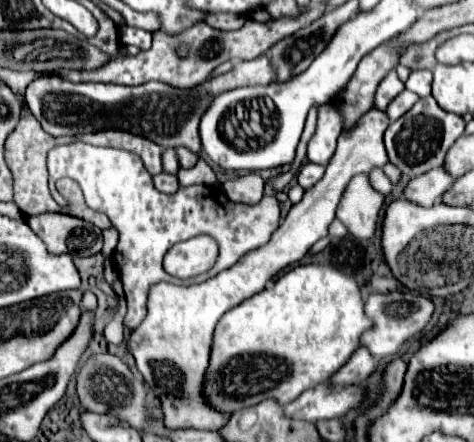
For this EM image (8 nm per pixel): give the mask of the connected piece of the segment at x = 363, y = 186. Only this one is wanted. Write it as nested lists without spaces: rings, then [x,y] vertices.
[[[366,173],[356,175],[336,209],[336,217],[346,225],[346,229],[360,239],[370,239],[376,229],[378,211],[384,203],[382,193],[378,193],[372,185]]]

